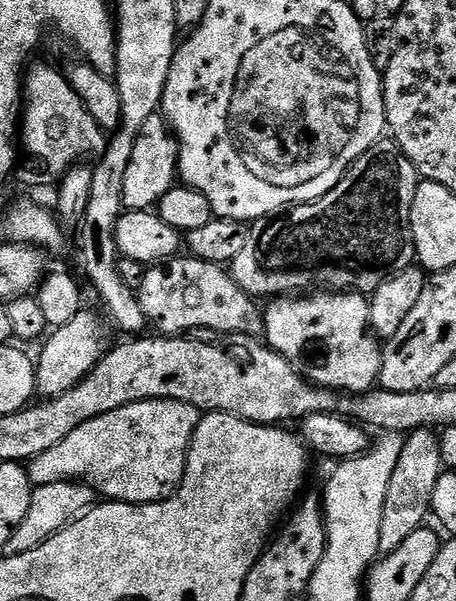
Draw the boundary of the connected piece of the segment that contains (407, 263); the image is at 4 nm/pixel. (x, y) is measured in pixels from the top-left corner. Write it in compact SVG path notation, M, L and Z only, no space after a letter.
M381 137L354 161L338 185L312 203L297 203L283 213L255 220L248 232L246 246L230 264L237 286L257 301L268 301L281 293L359 293L371 296L382 281L413 266L416 250L410 229L410 205L418 176L414 165L391 137Z

